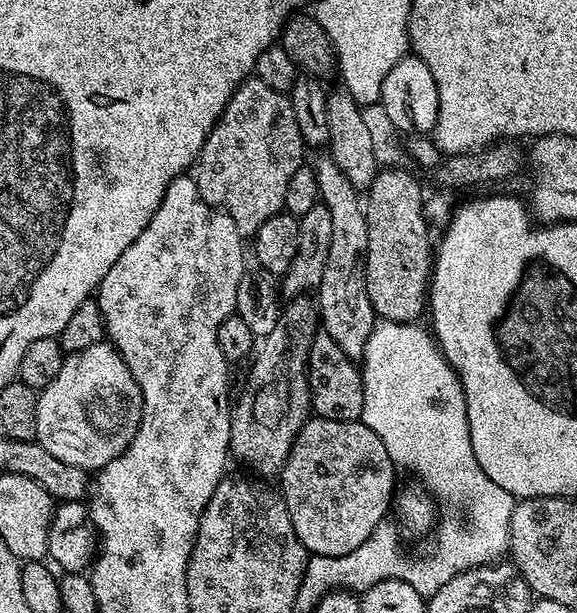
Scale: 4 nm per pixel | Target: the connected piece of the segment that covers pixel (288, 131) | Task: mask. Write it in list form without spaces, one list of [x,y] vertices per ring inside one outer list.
[[[252,76],[233,92],[229,104],[223,109],[219,122],[209,132],[193,166],[193,177],[201,196],[211,206],[224,210],[244,236],[253,236],[265,220],[283,210],[285,187],[293,172],[304,165],[303,137],[293,116],[293,104],[286,93],[274,90],[257,76]]]

